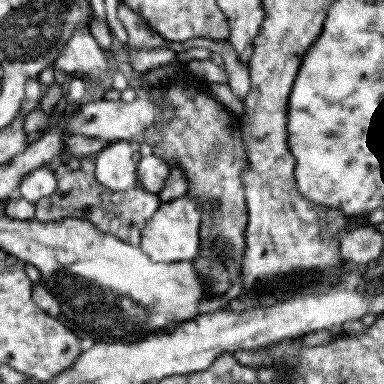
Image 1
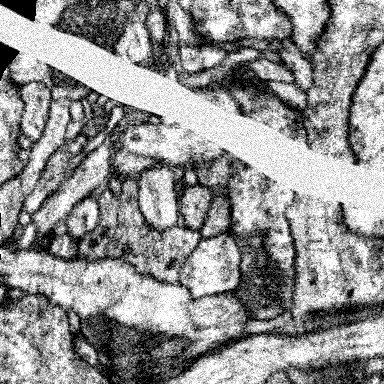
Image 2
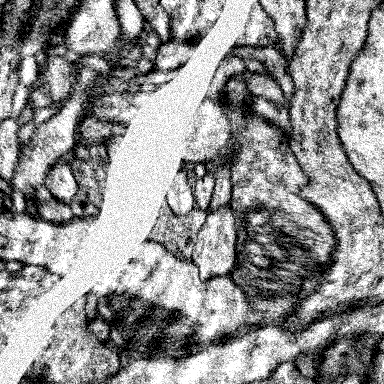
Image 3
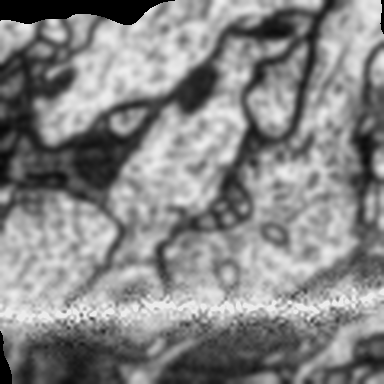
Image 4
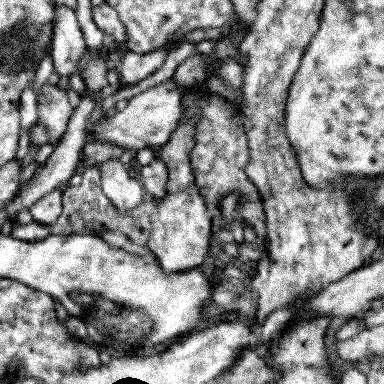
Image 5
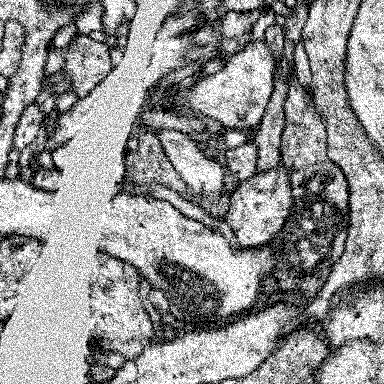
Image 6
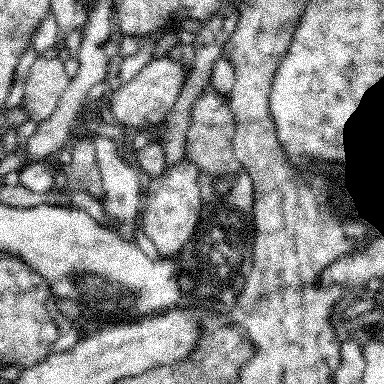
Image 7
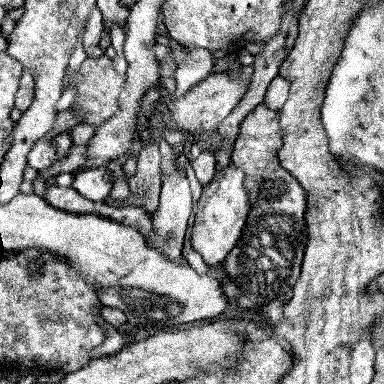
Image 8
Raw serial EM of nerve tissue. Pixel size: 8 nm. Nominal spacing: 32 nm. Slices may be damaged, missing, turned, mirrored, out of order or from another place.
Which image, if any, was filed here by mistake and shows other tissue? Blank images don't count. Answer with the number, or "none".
4

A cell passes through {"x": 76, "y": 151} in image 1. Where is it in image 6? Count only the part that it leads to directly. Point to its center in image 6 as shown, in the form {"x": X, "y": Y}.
{"x": 155, "y": 119}

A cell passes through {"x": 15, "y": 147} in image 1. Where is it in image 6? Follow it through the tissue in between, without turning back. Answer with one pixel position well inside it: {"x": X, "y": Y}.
{"x": 29, "y": 125}

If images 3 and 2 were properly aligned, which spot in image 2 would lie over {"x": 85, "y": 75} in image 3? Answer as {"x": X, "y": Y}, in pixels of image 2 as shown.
{"x": 116, "y": 112}

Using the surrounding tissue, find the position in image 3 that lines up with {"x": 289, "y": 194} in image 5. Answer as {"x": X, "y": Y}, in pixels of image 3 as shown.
{"x": 368, "y": 224}

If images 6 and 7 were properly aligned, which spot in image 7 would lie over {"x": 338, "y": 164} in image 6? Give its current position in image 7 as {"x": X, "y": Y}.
{"x": 243, "y": 164}

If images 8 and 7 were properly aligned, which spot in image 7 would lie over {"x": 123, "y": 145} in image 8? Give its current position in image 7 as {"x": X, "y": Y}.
{"x": 57, "y": 140}

